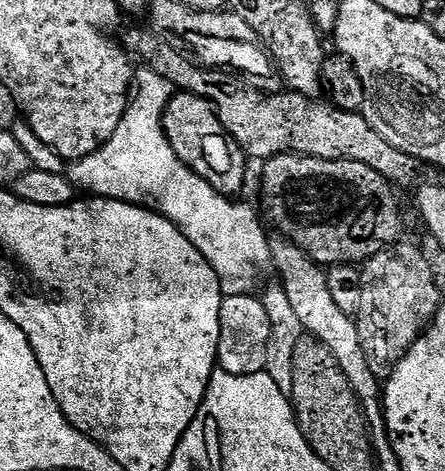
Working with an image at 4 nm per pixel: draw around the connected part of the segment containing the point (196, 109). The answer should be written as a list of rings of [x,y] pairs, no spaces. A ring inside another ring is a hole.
[[[178,91],[162,114],[162,127],[181,163],[185,163],[200,178],[208,181],[208,185],[212,185],[221,195],[241,196],[238,194],[246,183],[248,156],[226,132],[216,109],[207,99],[193,95],[191,91]]]

